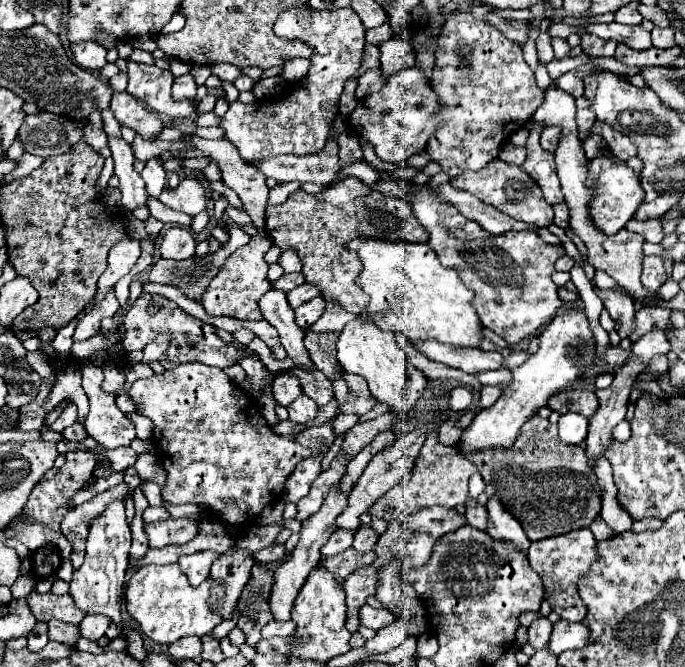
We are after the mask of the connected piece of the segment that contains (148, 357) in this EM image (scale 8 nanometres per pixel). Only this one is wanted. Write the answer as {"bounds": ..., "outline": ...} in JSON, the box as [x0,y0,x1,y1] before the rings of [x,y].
{"bounds":[142,334,170,362],"outline":[[[158,334],[158,338],[154,338],[146,348],[144,348],[144,358],[142,358],[142,362],[152,362],[152,360],[158,360],[162,354],[164,354],[164,350],[168,348],[168,344],[170,344],[170,334]]]}

